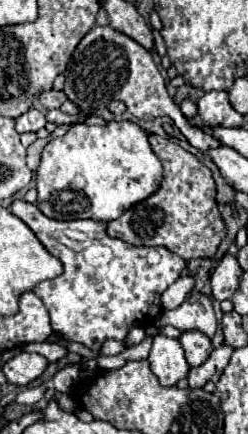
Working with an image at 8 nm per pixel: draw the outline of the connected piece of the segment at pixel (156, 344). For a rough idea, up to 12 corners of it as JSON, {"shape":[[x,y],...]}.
{"shape":[[155,332],[149,364],[161,386],[187,378],[185,350]]}

